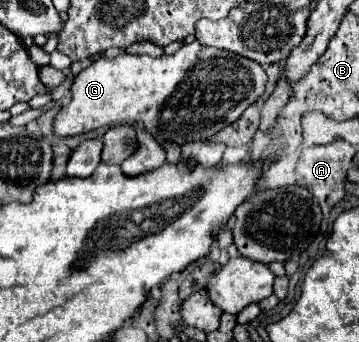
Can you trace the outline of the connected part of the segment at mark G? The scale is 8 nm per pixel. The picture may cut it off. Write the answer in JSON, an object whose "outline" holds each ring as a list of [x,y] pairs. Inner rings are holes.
{"outline":[[[199,42],[183,44],[171,56],[129,56],[119,54],[115,58],[101,58],[93,62],[89,68],[81,70],[71,84],[71,100],[65,104],[53,118],[53,132],[57,136],[77,136],[91,132],[103,126],[117,126],[117,124],[143,124],[143,128],[157,138],[157,142],[165,144],[187,144],[197,140],[209,140],[225,126],[233,124],[245,108],[249,108],[265,90],[267,74],[265,70],[247,60],[239,54],[207,48]]]}

